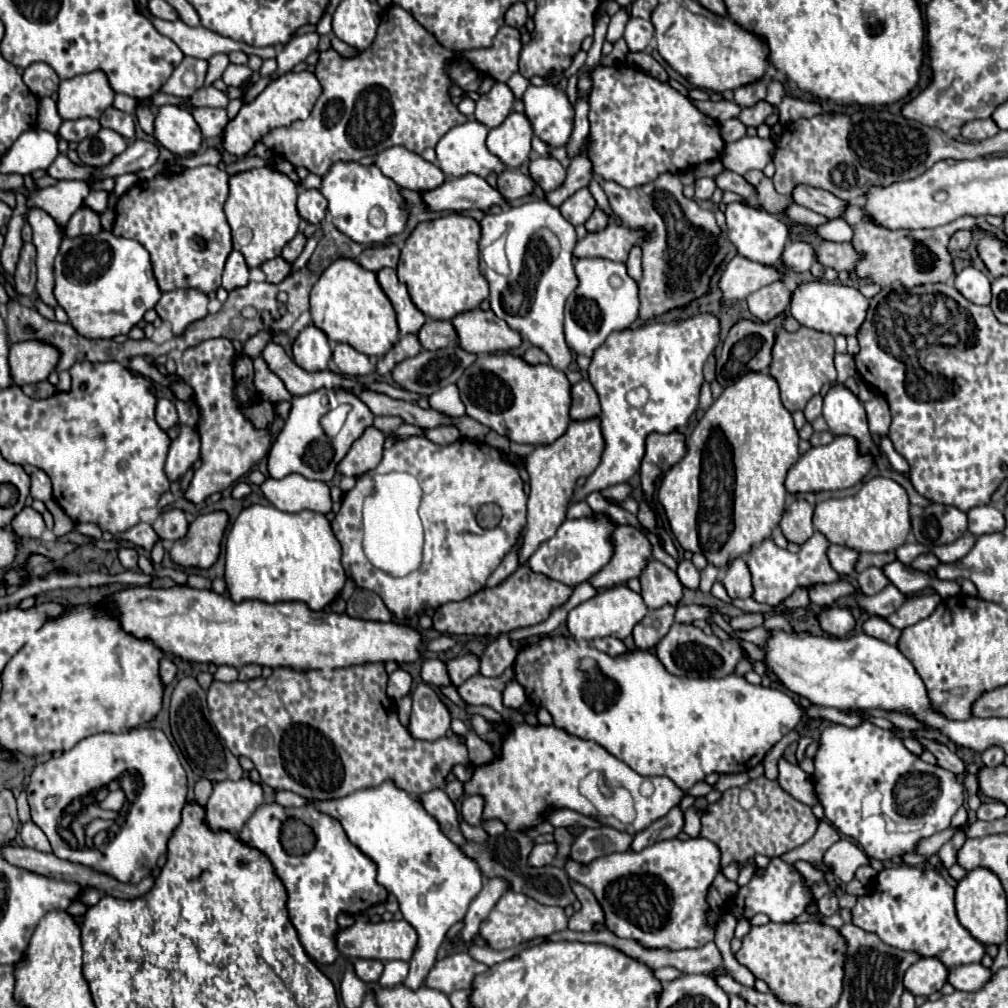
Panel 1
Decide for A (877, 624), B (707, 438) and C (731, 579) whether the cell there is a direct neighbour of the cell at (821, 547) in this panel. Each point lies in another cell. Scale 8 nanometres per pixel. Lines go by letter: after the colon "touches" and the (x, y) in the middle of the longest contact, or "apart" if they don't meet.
A: apart
B: touches (756, 543)
C: touches (749, 574)

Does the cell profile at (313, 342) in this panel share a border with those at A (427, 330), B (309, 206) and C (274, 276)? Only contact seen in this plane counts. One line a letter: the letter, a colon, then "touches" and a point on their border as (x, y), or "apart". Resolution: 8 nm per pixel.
A: apart
B: apart
C: apart

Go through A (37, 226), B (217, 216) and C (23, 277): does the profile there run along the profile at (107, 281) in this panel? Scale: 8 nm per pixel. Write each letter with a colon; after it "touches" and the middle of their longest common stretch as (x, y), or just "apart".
A: touches (53, 272)
B: touches (145, 250)
C: apart

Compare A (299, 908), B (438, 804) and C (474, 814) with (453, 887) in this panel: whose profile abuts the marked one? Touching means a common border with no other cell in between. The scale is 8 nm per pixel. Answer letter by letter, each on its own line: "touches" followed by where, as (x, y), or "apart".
A: touches (345, 834)
B: touches (438, 821)
C: apart

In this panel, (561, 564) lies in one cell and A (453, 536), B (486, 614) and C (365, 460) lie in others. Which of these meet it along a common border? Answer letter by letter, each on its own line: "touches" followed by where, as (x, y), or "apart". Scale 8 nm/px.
A: apart
B: touches (548, 576)
C: apart

